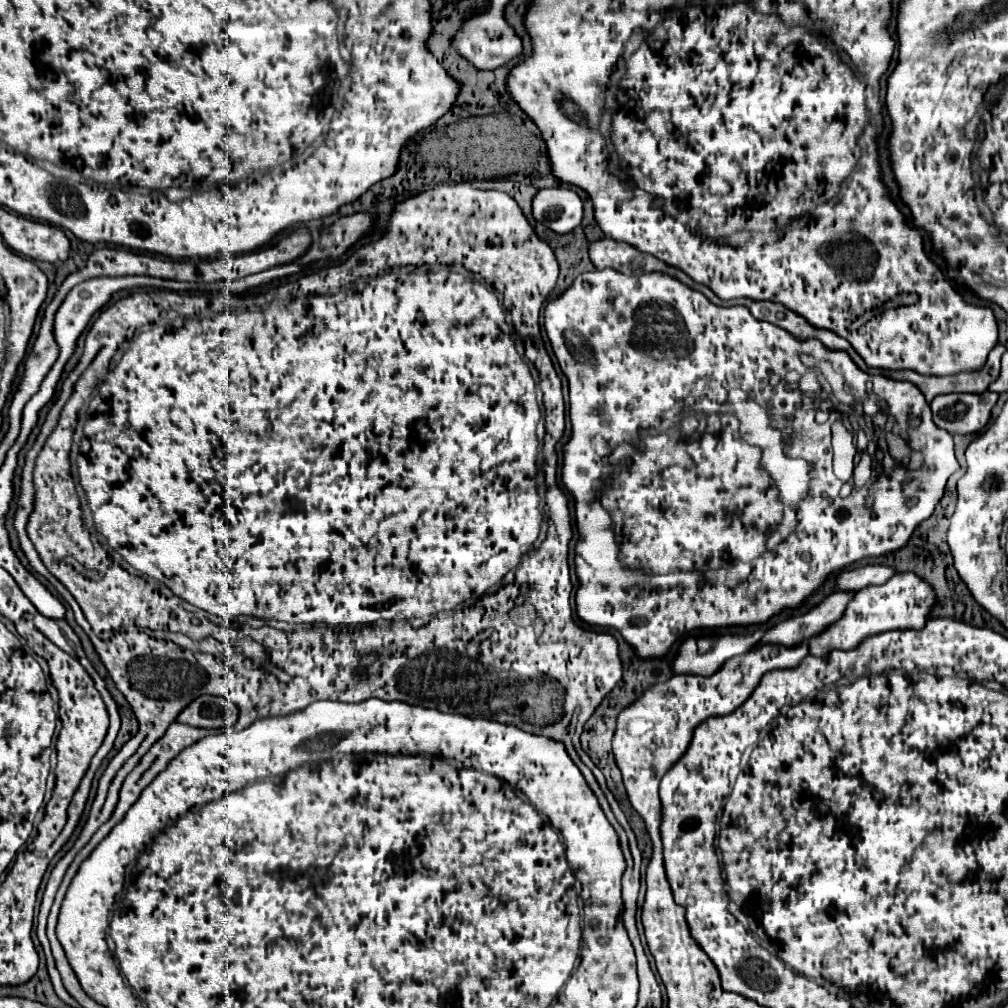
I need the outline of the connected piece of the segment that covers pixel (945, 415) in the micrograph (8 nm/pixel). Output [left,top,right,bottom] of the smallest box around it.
[930,391,998,435]

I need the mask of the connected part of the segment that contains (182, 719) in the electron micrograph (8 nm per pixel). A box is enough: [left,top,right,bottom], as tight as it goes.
[176,695,238,729]

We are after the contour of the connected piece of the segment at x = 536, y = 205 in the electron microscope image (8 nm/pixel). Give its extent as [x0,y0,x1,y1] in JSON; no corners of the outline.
[532,189,584,233]

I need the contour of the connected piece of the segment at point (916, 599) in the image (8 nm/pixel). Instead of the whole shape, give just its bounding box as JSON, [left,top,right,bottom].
[810,571,938,659]

